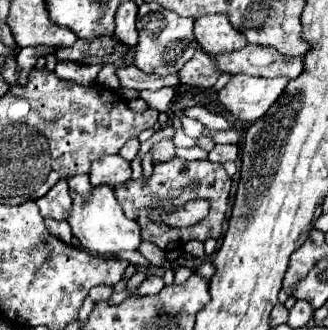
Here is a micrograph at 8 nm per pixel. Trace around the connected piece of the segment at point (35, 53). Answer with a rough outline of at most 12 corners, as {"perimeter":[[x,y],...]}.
{"perimeter":[[21,48],[17,64],[19,80],[27,78],[39,56],[49,56],[55,48]]}

